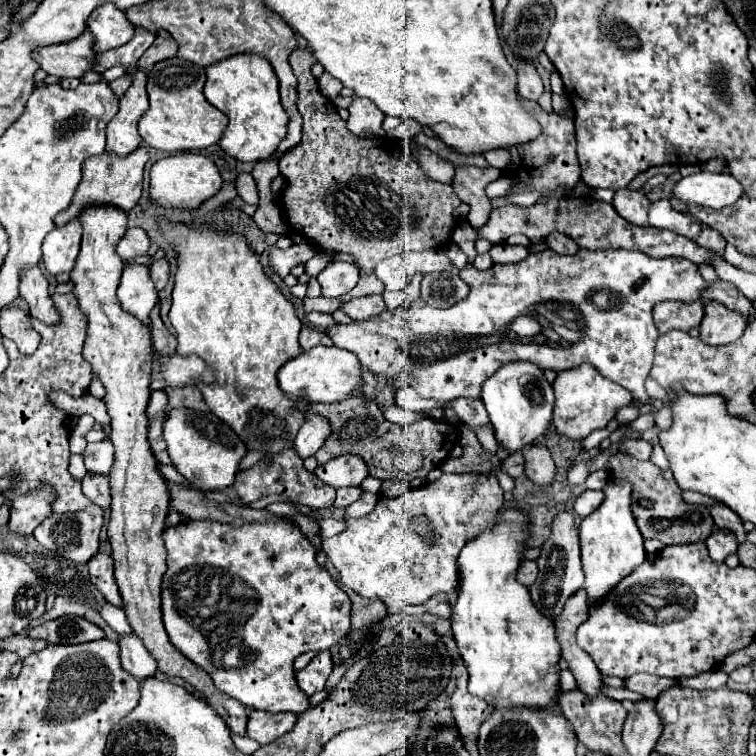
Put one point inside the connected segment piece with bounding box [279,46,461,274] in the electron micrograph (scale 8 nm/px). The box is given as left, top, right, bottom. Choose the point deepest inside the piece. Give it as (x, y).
(365, 196)

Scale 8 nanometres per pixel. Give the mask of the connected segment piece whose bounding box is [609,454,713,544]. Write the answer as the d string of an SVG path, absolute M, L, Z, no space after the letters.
M615 454L609 460L609 476L613 482L631 482L631 512L635 518L635 524L639 526L639 532L643 538L657 538L663 544L689 544L689 542L703 542L713 532L713 518L705 506L687 504L681 498L681 490L669 470L661 472L651 460L639 462L627 454Z

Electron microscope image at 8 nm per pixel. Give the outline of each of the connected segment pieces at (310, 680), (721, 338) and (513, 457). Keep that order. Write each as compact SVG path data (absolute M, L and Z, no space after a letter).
M329 650L319 652L319 654L309 662L307 668L303 668L301 672L297 672L299 688L303 688L303 692L309 694L309 696L313 696L315 692L323 690L329 674L331 674L331 668L333 668L331 652L329 652Z
M705 302L703 310L705 316L699 326L699 340L705 344L731 344L747 326L747 318L743 318L743 314L733 314L733 310L719 306L719 302Z
M509 454L505 460L503 460L503 466L501 466L503 472L507 472L509 476L513 478L519 478L525 474L525 456L523 454Z

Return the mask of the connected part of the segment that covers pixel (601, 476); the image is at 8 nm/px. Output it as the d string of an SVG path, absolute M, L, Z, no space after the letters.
M604 469L591 472L586 479L585 486L589 490L601 490L607 481L607 477L608 473Z

